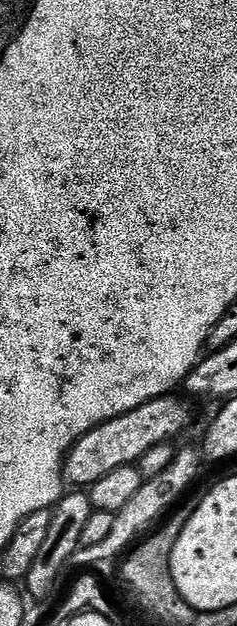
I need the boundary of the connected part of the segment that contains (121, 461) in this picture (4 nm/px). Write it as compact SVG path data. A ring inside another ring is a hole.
M170 393L147 401L147 405L139 405L139 409L131 409L131 413L123 413L79 437L65 458L66 484L88 489L95 485L95 481L103 481L107 473L135 465L153 446L173 443L176 435L183 434L189 427L189 407L184 398L177 397Z

